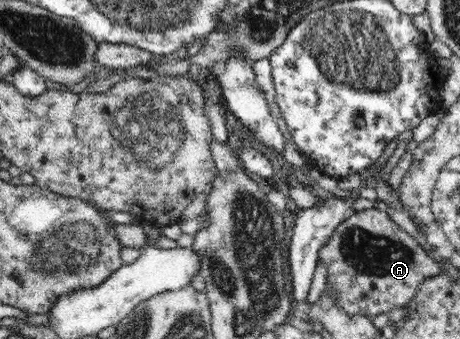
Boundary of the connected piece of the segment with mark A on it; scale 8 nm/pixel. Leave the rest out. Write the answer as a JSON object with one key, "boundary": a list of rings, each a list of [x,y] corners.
{"boundary":[[[375,207],[347,215],[320,250],[319,260],[328,268],[327,286],[337,294],[341,309],[372,317],[396,306],[406,308],[424,280],[444,274],[443,263],[430,257],[386,212]]]}

